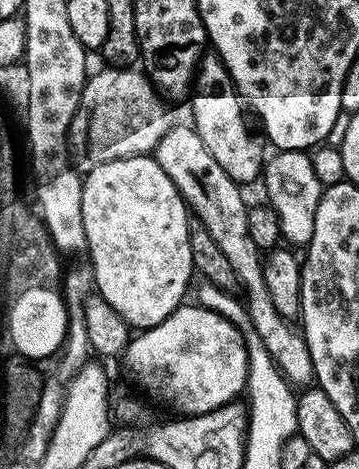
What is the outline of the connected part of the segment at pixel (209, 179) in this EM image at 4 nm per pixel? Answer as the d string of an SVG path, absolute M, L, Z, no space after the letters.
M171 126L170 131L155 145L152 157L168 173L172 185L182 194L182 200L192 212L193 218L199 219L208 229L212 241L228 257L232 269L238 278L238 287L246 290L244 302L246 312L250 315L256 333L260 333L260 341L264 341L264 349L274 358L274 364L282 371L295 388L302 389L315 382L312 357L308 353L306 339L301 330L291 320L285 319L272 305L272 296L268 294L268 285L264 285L264 269L262 268L263 252L259 251L256 241L248 234L248 202L242 196L243 188L213 159L212 153L204 149L204 141L194 132L193 126Z

